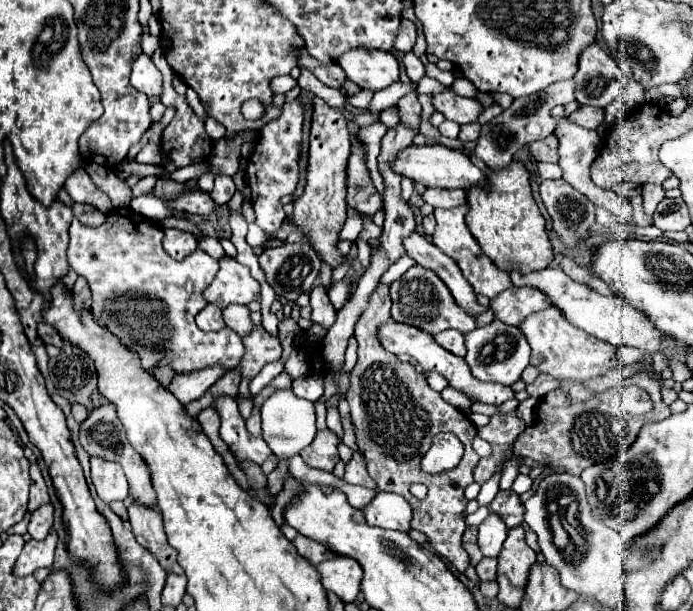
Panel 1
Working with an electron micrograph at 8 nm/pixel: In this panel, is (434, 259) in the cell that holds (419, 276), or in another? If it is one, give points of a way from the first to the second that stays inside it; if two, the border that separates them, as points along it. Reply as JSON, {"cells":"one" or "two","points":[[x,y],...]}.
{"cells":"two","points":[[417,264],[434,271],[449,288],[456,304],[461,309],[464,309],[464,312],[475,318]]}

